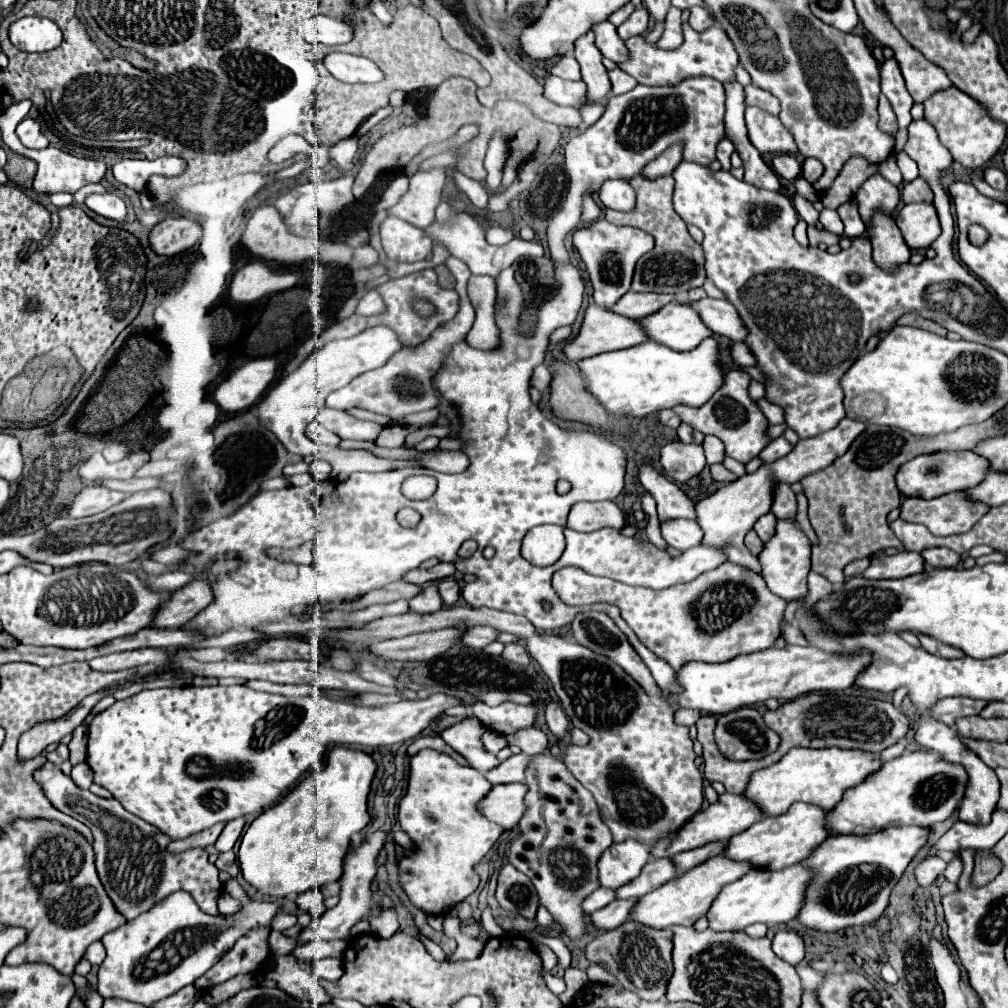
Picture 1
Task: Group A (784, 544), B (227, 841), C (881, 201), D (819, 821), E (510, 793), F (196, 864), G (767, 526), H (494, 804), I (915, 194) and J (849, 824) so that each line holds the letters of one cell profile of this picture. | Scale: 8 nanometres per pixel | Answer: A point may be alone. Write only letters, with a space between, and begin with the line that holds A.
A
B
C
D
E H
F
G
I
J

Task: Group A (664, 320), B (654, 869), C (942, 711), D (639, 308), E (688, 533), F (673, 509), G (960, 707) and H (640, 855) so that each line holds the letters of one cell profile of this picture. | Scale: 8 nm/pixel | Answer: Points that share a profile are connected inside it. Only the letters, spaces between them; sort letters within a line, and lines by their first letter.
A
B
C G
D
E
F
H

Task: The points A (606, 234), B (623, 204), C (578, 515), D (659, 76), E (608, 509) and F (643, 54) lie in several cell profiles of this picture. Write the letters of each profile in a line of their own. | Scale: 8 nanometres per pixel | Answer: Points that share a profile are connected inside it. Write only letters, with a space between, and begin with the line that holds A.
A
B
C E
D F

